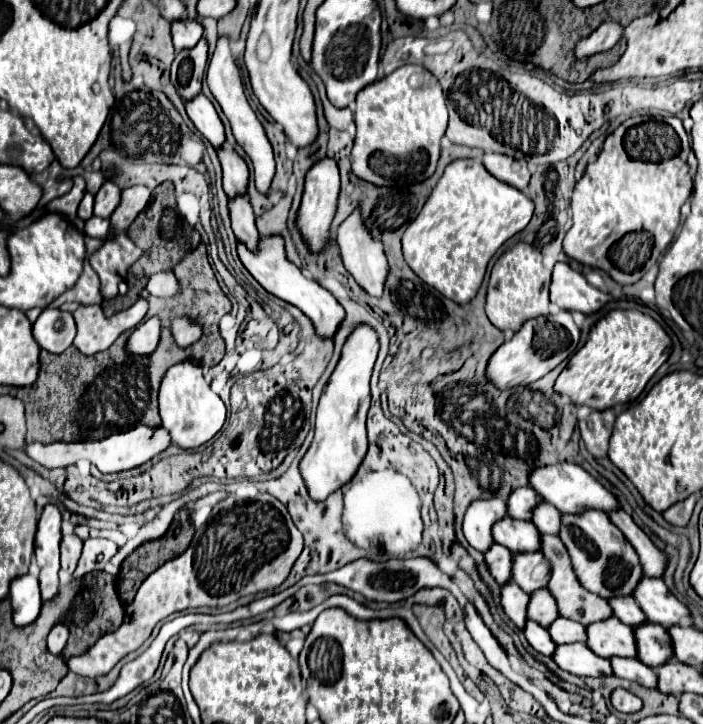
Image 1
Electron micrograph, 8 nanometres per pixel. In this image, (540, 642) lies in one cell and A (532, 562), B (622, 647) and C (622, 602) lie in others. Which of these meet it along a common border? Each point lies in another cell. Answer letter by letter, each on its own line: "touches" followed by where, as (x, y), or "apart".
A: apart
B: apart
C: apart

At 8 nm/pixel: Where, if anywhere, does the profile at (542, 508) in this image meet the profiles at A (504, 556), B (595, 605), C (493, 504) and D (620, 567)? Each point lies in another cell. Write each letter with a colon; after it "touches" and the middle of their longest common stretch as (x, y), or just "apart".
A: apart
B: touches (550, 533)
C: apart
D: touches (559, 523)

